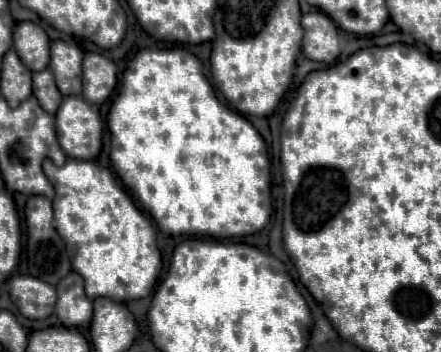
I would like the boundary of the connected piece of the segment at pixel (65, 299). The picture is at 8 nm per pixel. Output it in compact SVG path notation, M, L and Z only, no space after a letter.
M70 272L56 284L56 314L64 326L86 326L92 320L92 300L84 294L84 278Z

